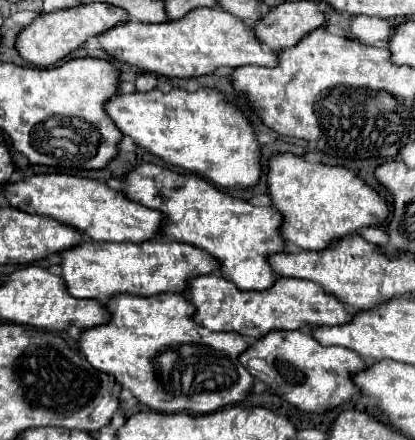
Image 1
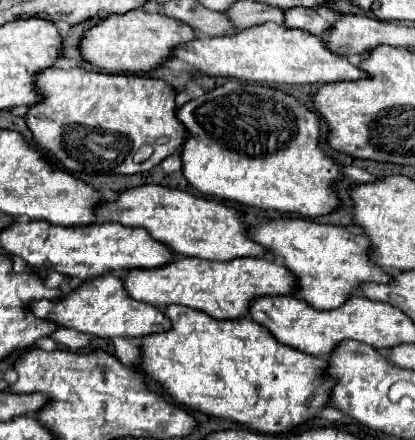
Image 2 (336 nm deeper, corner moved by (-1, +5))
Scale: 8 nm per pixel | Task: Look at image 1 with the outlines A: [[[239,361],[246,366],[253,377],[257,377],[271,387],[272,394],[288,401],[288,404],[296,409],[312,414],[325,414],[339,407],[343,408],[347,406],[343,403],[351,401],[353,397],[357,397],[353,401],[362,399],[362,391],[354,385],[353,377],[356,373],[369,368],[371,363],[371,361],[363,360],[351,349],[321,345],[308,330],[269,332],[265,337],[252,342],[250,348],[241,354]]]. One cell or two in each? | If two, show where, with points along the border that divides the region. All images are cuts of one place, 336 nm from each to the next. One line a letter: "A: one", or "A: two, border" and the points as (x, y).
A: one

